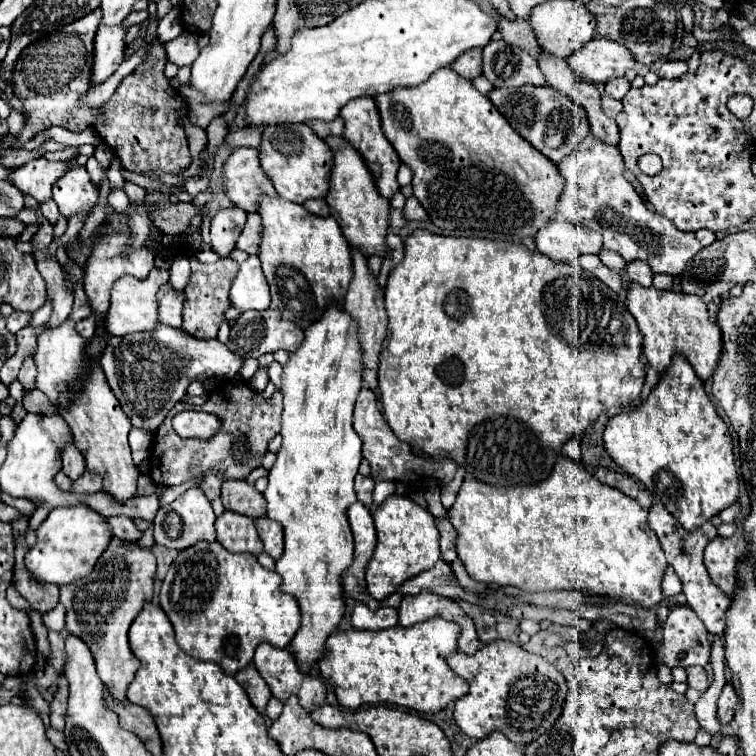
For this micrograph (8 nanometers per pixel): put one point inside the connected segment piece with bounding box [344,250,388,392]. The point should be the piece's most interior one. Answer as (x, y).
(365, 301)

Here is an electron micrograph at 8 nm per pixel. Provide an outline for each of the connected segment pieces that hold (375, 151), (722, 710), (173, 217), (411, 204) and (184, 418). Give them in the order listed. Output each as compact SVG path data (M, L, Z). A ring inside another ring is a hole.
M356 98L352 102L348 102L342 110L340 116L346 122L346 130L344 130L344 138L348 140L348 144L352 148L356 148L360 152L360 156L366 160L366 166L370 170L370 174L374 176L376 188L384 198L392 198L400 186L396 182L396 172L400 166L400 158L398 152L394 150L394 146L388 142L388 138L382 132L382 124L380 124L380 114L378 114L378 106L374 102L374 98Z
M726 684L720 698L718 698L718 710L716 710L720 724L730 724L732 722L734 706L736 706L736 692L730 684Z
M156 190L147 191L147 197L150 203L158 203L157 212L151 212L150 217L154 224L167 235L183 234L193 216L200 214L204 218L207 213L205 207L197 209L191 203L173 204L168 194Z
M414 196L406 200L404 216L406 216L408 220L426 220L426 218L428 218L428 216L426 216L426 212L424 212L424 208L418 204L418 200L416 200Z
M184 410L174 416L174 430L182 438L210 438L214 432L218 432L220 420L216 420L214 414L196 412L196 410Z

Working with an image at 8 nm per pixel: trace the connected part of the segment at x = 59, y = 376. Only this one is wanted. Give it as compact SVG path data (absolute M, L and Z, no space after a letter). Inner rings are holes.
M66 320L60 328L54 330L44 330L38 336L38 350L34 354L34 362L38 368L38 376L36 376L36 388L42 390L50 402L54 402L58 406L58 390L56 384L74 384L80 386L78 378L84 372L84 368L88 368L86 364L86 354L84 354L84 344L86 340L74 330L74 322Z

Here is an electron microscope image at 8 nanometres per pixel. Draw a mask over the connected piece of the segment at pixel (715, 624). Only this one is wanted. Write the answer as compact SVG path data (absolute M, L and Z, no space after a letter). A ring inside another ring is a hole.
M656 500L650 508L650 516L648 516L648 524L650 528L656 532L658 540L660 540L660 546L666 554L666 560L668 564L676 570L678 578L682 580L682 586L684 586L684 594L688 598L688 606L698 614L698 618L704 622L706 630L714 636L724 636L724 630L726 630L726 612L732 604L732 598L728 598L708 576L706 568L704 568L704 562L702 562L702 554L704 554L704 548L706 544L716 536L716 526L712 520L708 520L702 528L698 528L698 532L686 532L678 520L674 520L674 516L664 508L664 504L660 500Z

